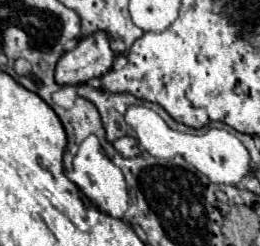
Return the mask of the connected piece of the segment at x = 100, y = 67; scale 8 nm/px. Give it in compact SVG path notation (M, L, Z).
M95 33L79 39L73 51L61 55L55 67L55 81L59 85L77 85L93 77L107 73L115 61L115 53L109 47L107 33Z

